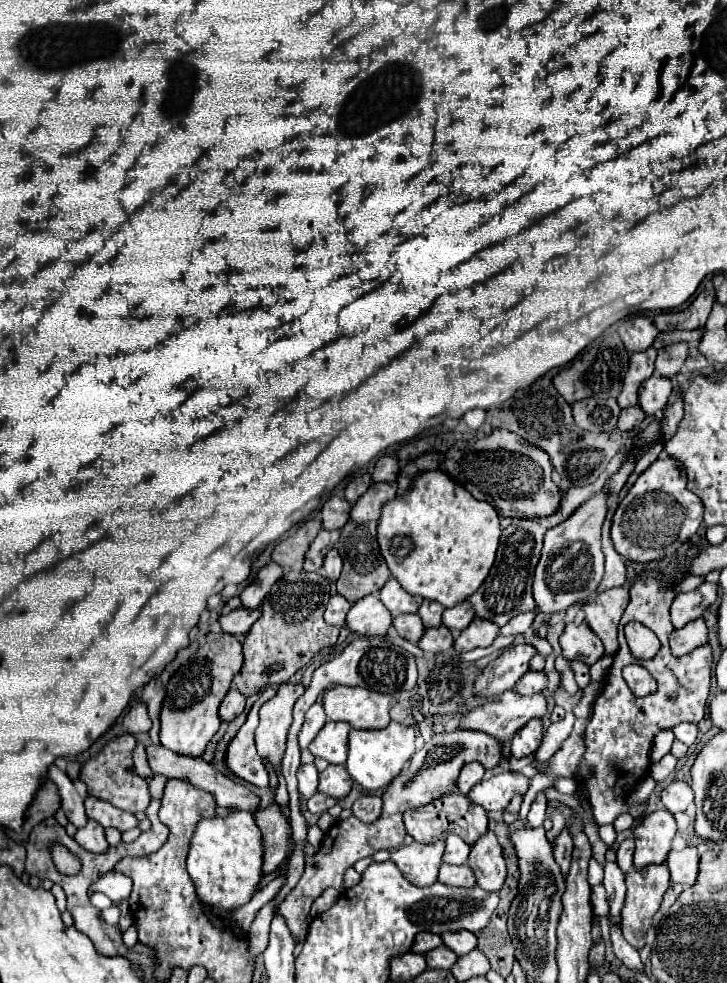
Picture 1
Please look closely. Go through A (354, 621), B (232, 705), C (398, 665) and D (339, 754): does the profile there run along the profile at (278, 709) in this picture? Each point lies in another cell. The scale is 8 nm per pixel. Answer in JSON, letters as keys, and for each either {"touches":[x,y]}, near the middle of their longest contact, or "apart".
{"A":"apart","B":"apart","C":{"touches":[288,730]},"D":"apart"}

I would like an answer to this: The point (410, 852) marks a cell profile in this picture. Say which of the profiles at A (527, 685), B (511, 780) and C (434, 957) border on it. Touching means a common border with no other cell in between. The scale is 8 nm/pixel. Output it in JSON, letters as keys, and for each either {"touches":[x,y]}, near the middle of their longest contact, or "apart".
{"A":"apart","B":"apart","C":"apart"}

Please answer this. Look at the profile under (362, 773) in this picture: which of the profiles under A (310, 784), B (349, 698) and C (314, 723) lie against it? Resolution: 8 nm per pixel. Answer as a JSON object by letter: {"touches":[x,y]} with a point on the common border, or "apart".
{"A":"apart","B":{"touches":[370,729]},"C":"apart"}

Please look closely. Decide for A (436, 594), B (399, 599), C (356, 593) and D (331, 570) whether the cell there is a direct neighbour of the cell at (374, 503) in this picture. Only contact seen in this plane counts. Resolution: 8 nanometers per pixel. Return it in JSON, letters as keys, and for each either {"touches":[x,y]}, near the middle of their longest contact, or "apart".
{"A":{"touches":[383,505]},"B":"apart","C":{"touches":[363,522]},"D":"apart"}

